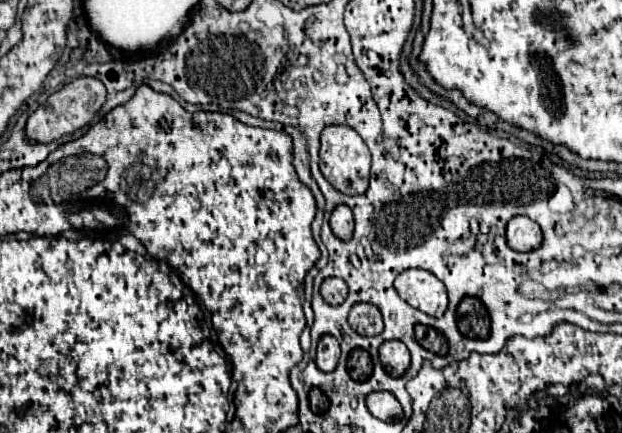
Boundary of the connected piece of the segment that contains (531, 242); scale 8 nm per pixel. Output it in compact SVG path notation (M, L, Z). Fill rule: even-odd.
M514 217L506 227L506 243L514 251L534 251L542 245L542 229L528 217Z

